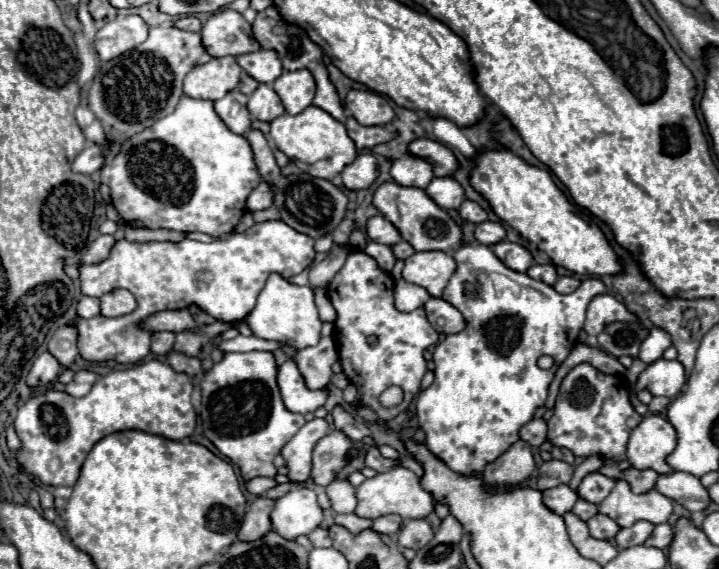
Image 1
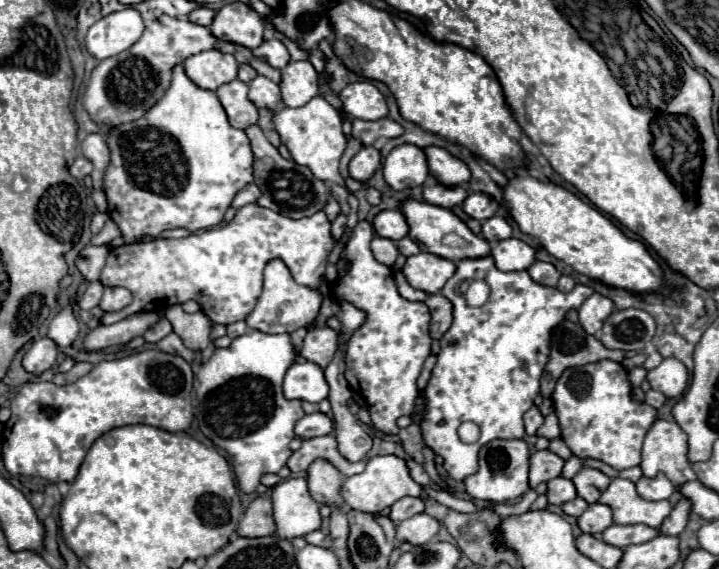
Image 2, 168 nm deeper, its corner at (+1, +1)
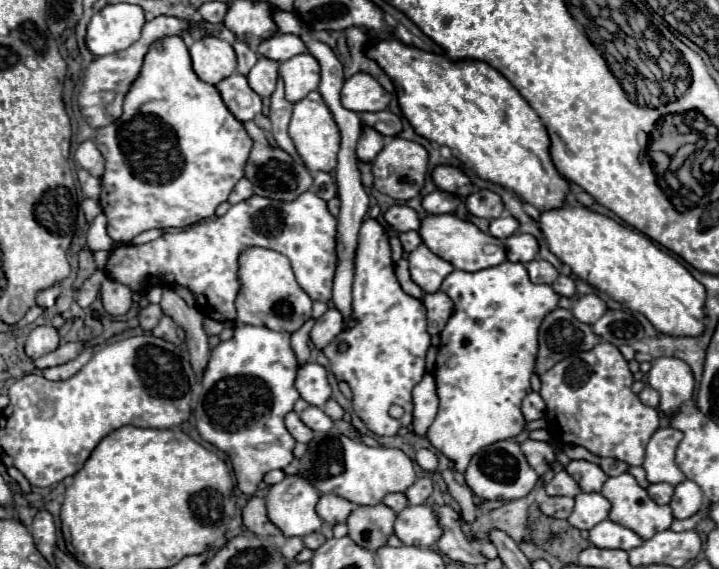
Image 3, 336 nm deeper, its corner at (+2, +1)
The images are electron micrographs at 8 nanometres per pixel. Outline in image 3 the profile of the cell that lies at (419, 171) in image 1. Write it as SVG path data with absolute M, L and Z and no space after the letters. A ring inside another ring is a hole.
M392 137L384 145L384 149L376 155L376 159L372 161L374 187L380 193L384 193L392 199L398 199L398 201L408 201L422 191L426 171L428 171L428 151L420 143L414 143L414 141L408 141L402 137Z

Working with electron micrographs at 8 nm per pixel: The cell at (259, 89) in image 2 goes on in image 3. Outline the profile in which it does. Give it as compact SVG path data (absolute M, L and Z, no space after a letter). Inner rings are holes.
M260 57L258 63L250 69L248 83L260 97L270 97L274 93L274 87L278 81L278 65L280 63L274 59Z

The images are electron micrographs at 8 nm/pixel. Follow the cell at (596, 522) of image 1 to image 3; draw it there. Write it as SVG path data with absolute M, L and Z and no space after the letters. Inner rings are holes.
M580 493L574 497L576 505L568 517L568 523L576 529L592 529L600 521L608 519L610 501L600 493Z

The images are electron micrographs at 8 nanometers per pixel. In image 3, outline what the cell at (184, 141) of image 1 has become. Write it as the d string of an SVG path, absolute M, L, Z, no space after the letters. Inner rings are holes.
M170 35L150 45L140 73L124 97L122 117L98 129L96 145L106 159L100 205L108 217L108 235L128 243L148 229L188 227L198 219L212 217L216 207L228 199L234 183L244 177L252 139L244 125L230 115L218 89L198 79L184 39Z

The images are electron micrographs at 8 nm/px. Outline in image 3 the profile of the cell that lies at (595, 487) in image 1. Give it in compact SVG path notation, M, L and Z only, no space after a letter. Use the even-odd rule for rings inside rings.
M570 461L566 465L566 471L582 487L582 491L600 491L602 483L608 479L608 475L596 463L590 461Z

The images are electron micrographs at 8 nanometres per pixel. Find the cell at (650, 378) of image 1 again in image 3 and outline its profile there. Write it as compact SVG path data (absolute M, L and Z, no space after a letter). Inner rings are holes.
M658 357L652 361L648 385L660 393L658 409L672 419L684 401L694 395L694 375L690 367L676 357Z

